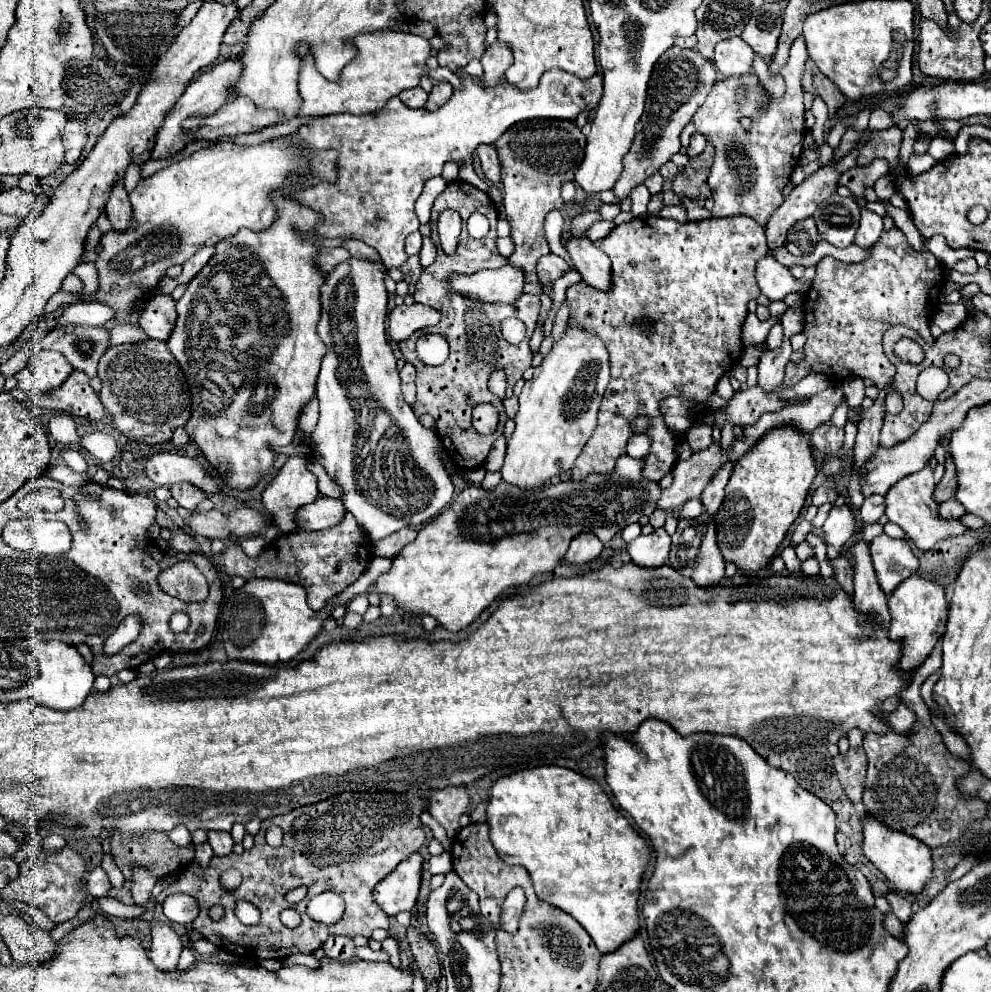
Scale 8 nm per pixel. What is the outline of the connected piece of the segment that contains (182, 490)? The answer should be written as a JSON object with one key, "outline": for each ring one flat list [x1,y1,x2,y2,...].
{"outline":[[177,483,171,487,171,493,173,497,177,499,177,503,183,507,183,509,197,509,197,505,207,497,201,489,189,485,189,483]]}

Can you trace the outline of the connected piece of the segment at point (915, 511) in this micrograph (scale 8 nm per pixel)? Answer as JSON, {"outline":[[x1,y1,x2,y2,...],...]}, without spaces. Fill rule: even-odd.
{"outline":[[927,465,923,471,917,471,905,479,901,479,899,483,895,483,889,493,885,495,887,499,887,509,885,515,889,517,889,521,897,523,907,539,911,539,915,543,915,547,919,551,933,551,933,547,947,539,947,537,957,537,963,535,967,531,967,527,961,523,961,519,943,519,939,515,939,503,933,499,933,469]]}

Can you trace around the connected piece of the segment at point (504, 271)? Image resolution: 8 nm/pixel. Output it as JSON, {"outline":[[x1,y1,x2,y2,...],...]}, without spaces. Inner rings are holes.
{"outline":[[511,265,473,275,451,275,453,291,485,303,515,303,523,293,523,271]]}

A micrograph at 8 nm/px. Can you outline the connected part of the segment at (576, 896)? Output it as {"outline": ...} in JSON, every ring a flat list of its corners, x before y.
{"outline":[[553,765,523,769,495,781,487,817,491,841,499,857,509,865,523,865,535,883,537,897,575,917,601,953,615,951,621,943,627,943,639,933,639,885,649,865,651,851,629,821,615,811,595,779]]}

